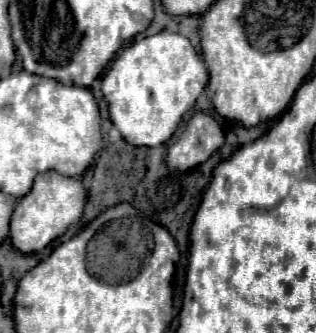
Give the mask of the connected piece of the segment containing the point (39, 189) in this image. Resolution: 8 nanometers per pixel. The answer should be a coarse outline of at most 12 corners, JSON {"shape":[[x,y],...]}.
{"shape":[[40,173],[18,199],[10,239],[42,251],[80,221],[78,177]]}

